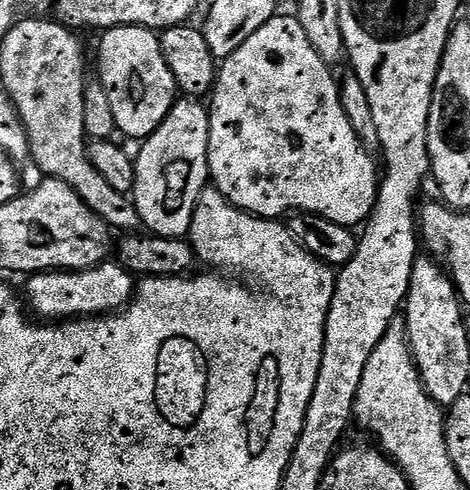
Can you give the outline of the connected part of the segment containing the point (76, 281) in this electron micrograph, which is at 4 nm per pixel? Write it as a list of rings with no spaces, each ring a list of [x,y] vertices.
[[[105,262],[96,268],[86,268],[82,272],[71,270],[38,272],[29,275],[27,280],[28,304],[44,322],[63,322],[119,313],[128,307],[138,287],[133,273],[119,262]]]

